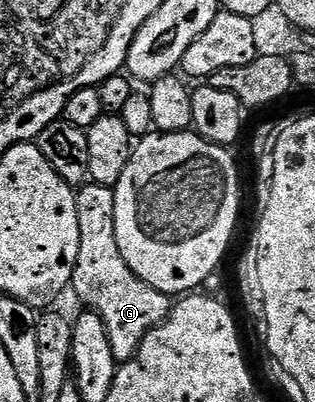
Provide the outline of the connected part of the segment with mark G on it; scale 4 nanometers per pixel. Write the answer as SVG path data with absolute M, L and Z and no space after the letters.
M89 184L79 187L76 195L81 226L81 247L78 248L77 264L74 268L71 289L85 302L87 309L97 314L106 324L110 346L117 364L132 359L138 352L145 336L168 319L174 302L169 295L150 288L122 260L118 248L118 236L114 232L114 196L111 186Z

